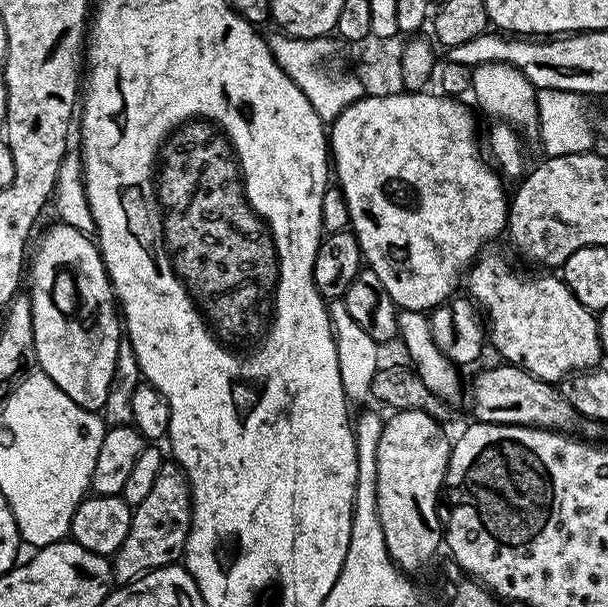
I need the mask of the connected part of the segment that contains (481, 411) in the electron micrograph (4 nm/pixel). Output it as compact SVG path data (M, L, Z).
M498 362L495 368L486 368L474 380L474 385L469 385L470 408L474 411L473 419L480 424L519 424L525 428L548 428L555 432L570 434L574 427L580 423L578 412L562 396L561 387L555 386L551 381L538 380L525 368L518 368L515 364Z

